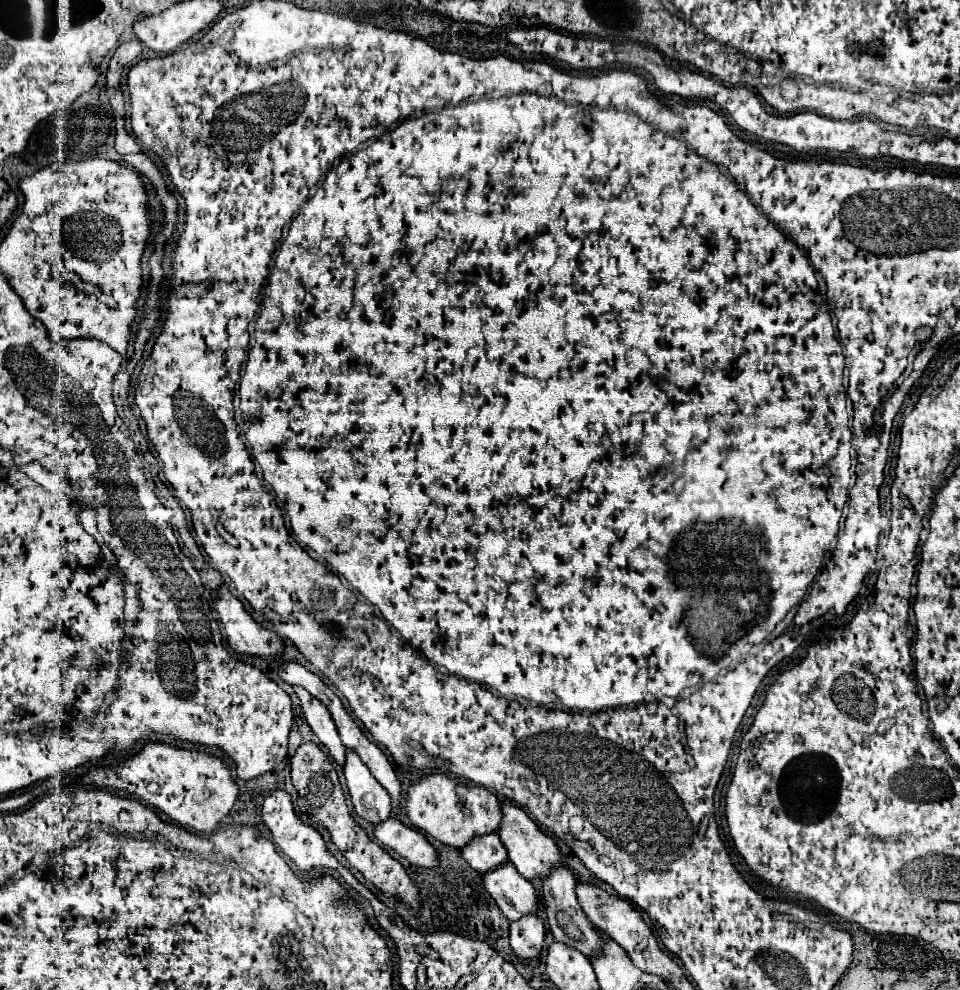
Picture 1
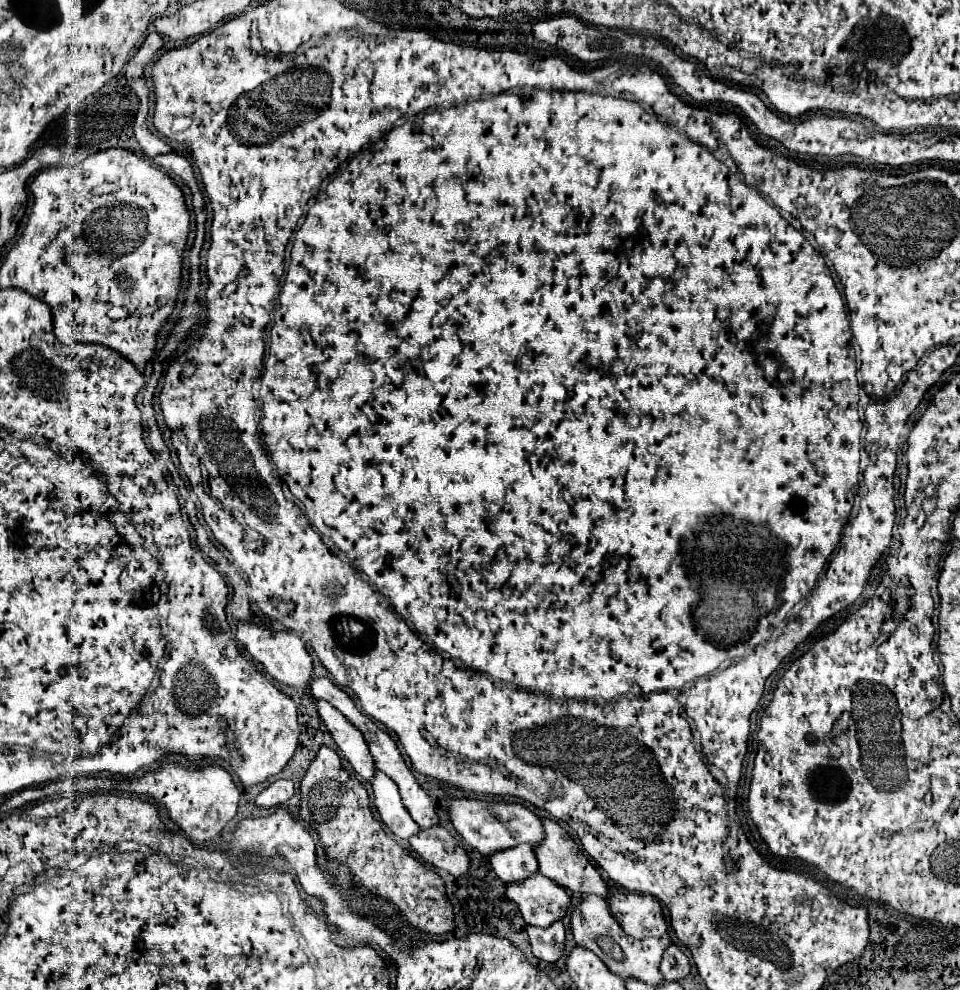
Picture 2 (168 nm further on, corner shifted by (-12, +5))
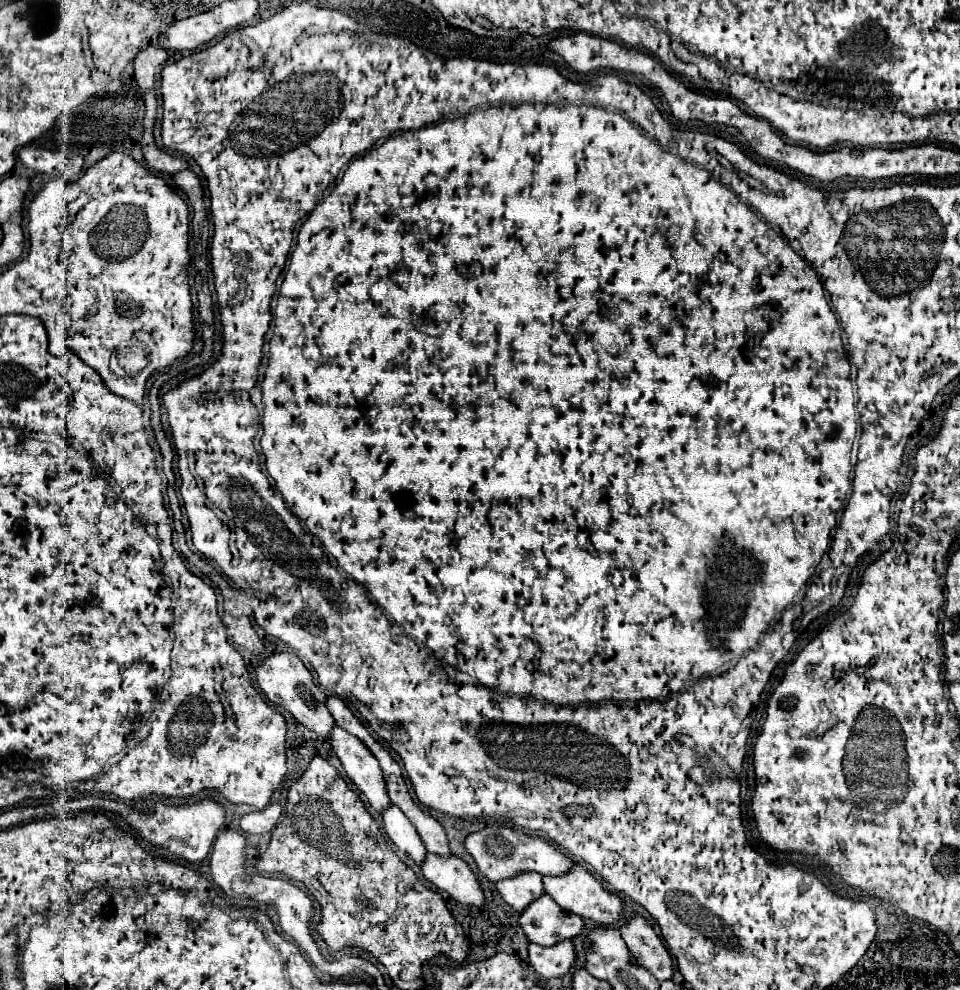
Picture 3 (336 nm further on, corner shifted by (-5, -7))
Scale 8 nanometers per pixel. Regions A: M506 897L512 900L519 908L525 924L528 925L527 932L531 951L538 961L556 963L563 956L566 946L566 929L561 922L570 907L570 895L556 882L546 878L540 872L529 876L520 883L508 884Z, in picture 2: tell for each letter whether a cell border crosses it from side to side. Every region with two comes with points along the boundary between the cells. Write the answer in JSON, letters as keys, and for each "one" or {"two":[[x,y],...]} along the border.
{"A":{"two":[[560,921],[557,920],[547,927],[528,925]]}}

